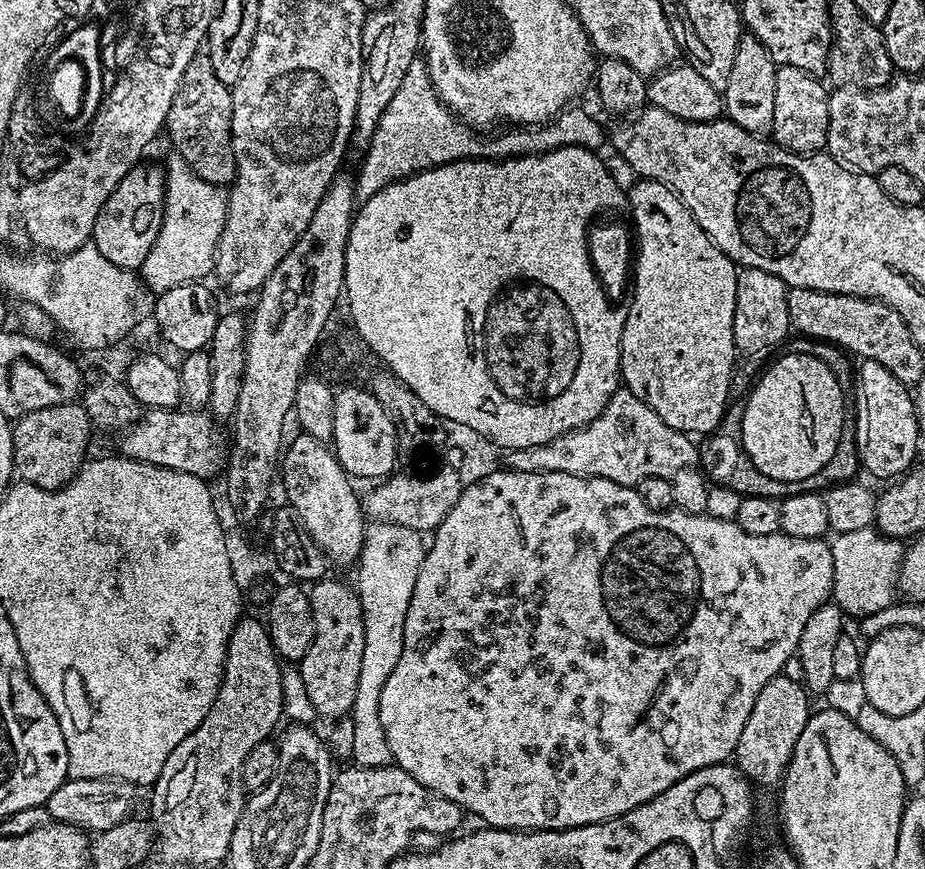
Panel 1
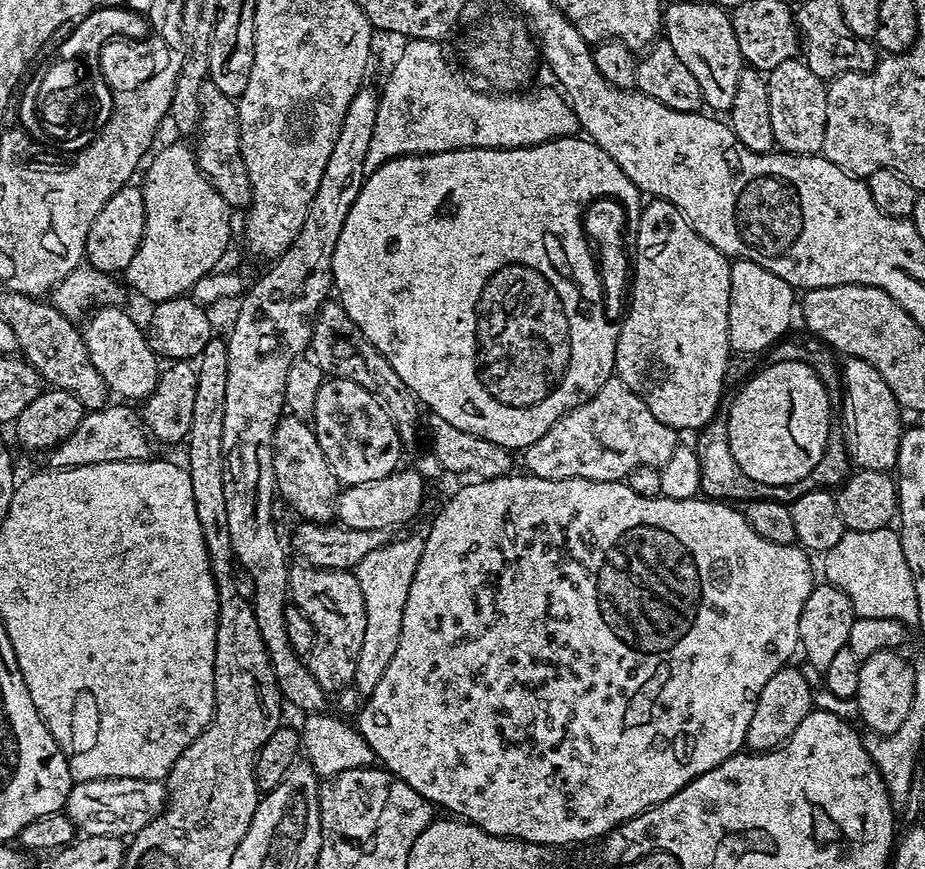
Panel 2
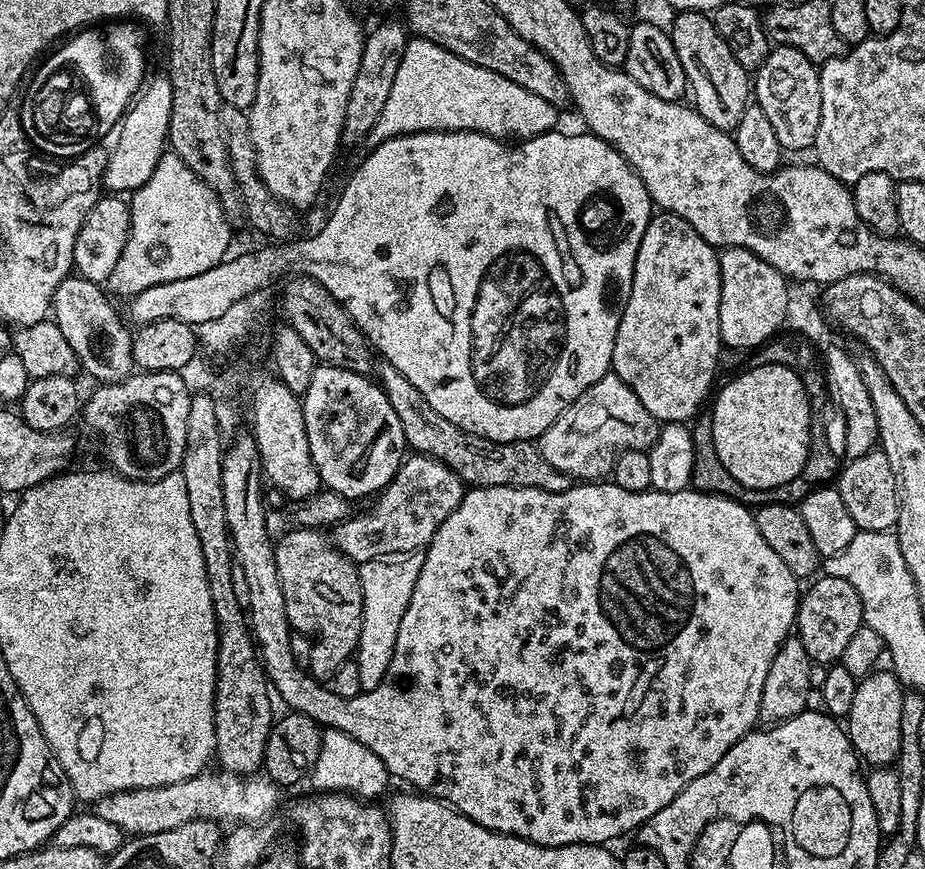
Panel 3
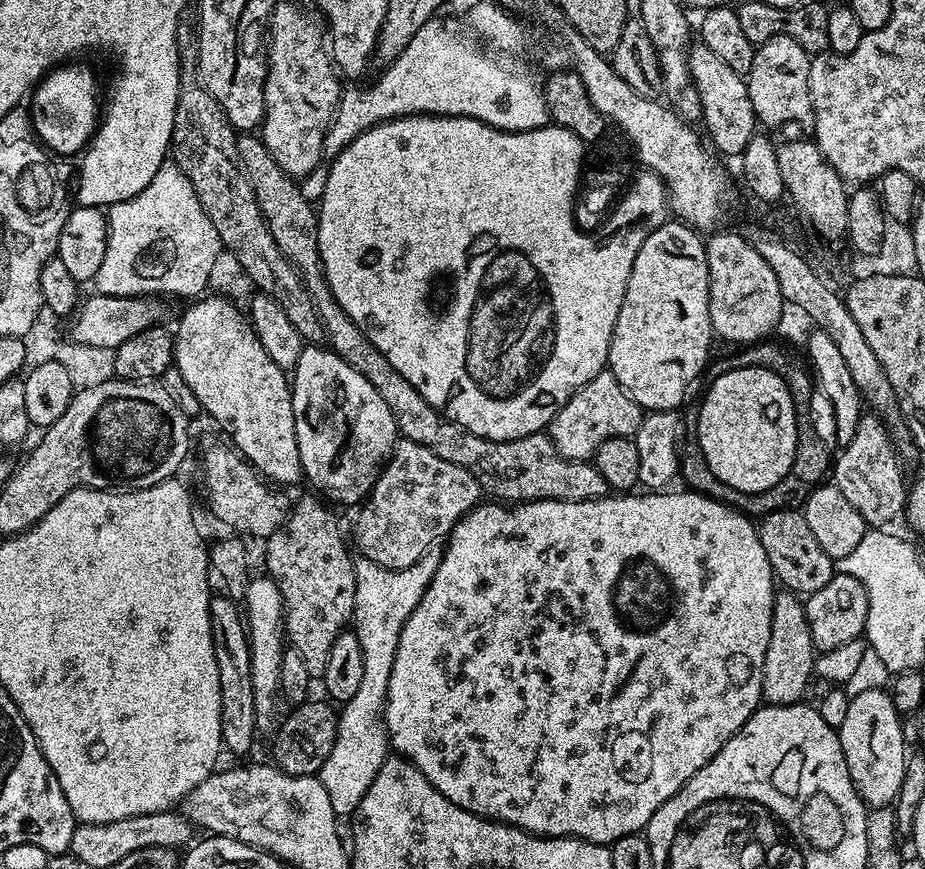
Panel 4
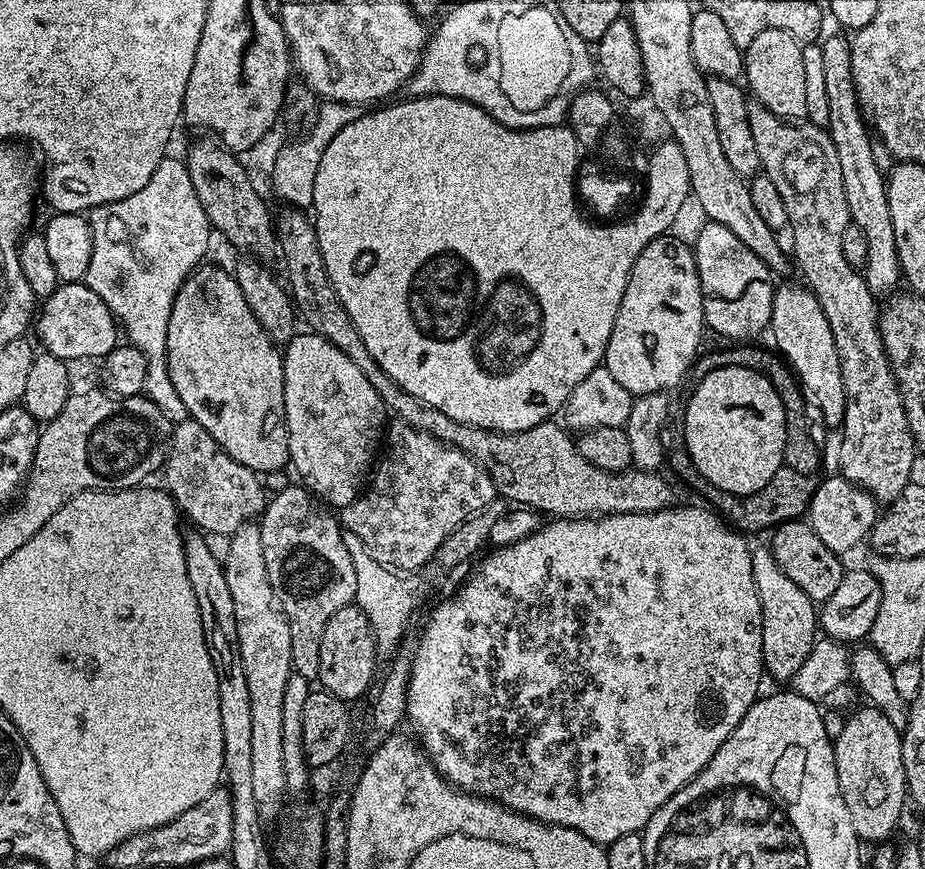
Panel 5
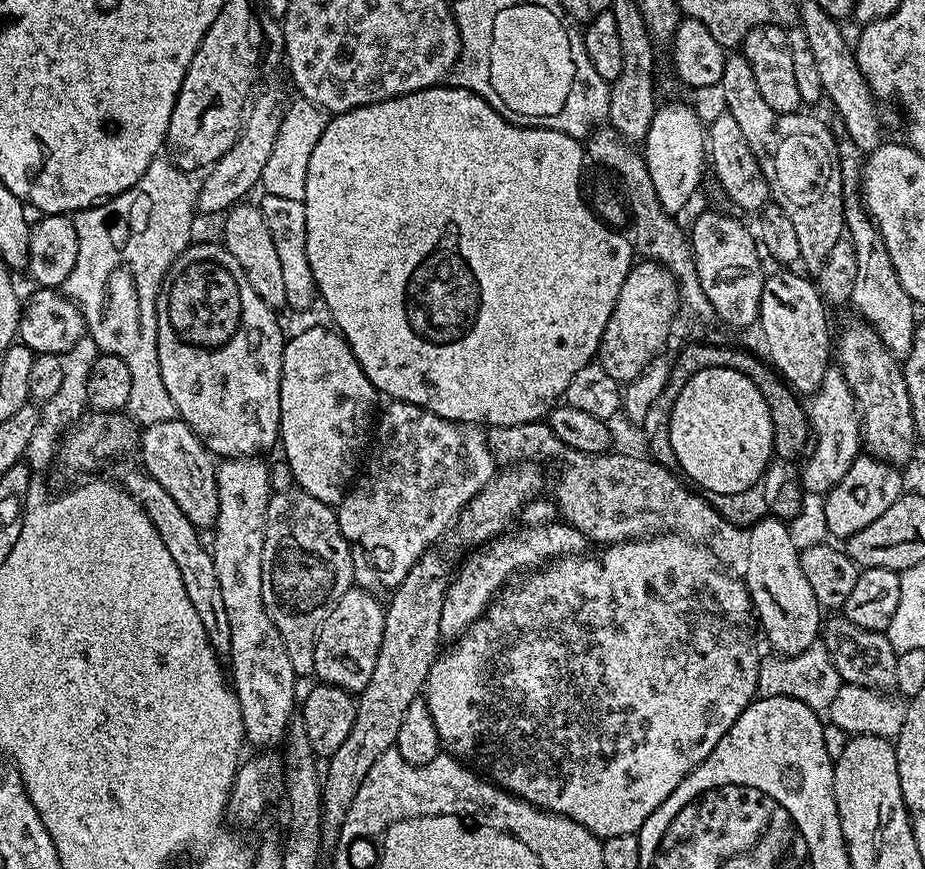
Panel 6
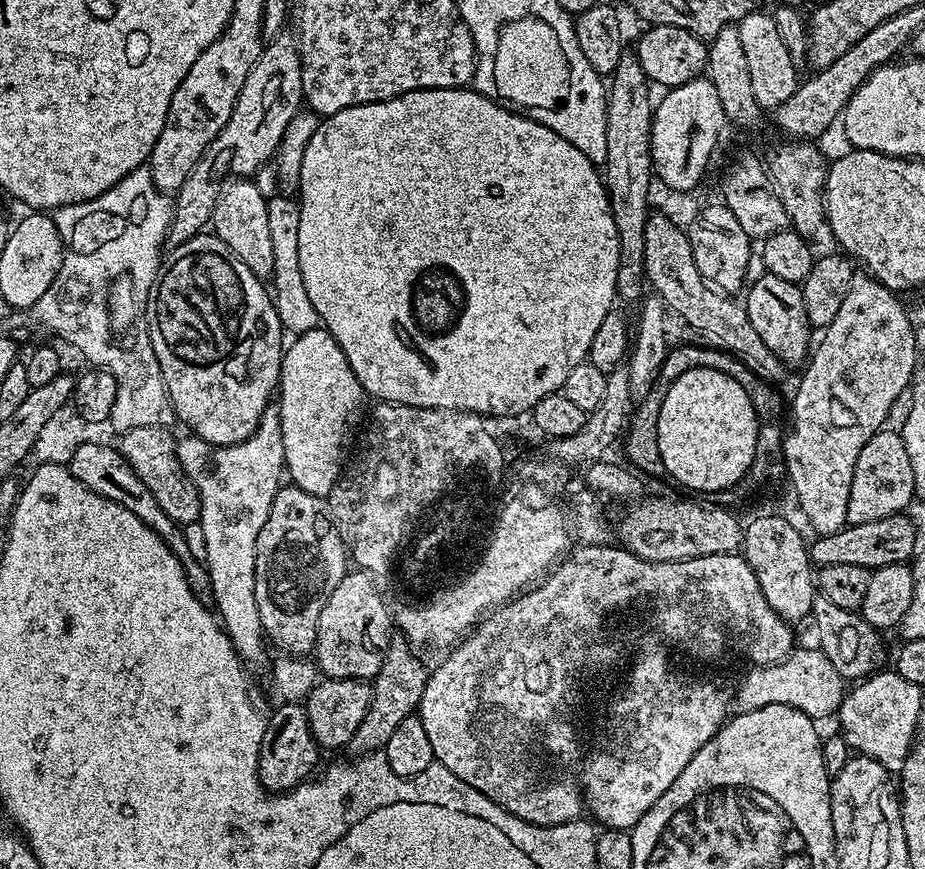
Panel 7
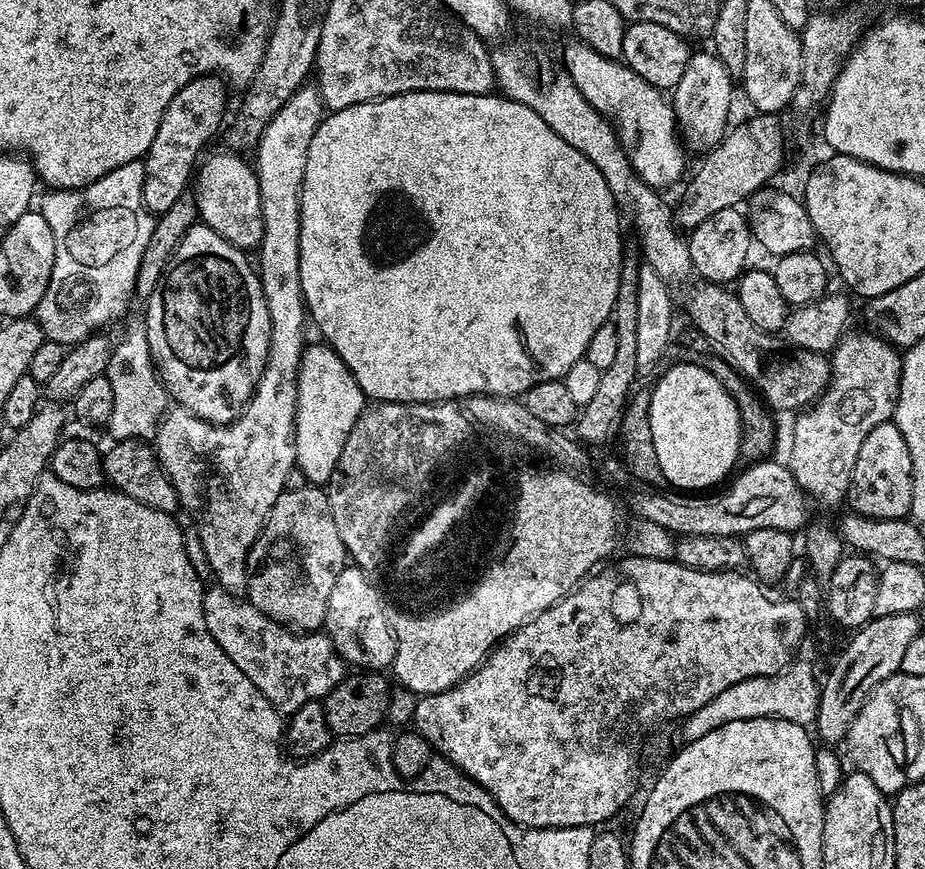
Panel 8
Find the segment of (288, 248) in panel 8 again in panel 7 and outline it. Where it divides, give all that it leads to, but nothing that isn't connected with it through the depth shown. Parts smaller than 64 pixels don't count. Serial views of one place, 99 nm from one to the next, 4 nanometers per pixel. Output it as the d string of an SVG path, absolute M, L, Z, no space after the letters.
M269 406L262 414L255 434L237 444L222 446L191 434L185 437L185 440L176 441L176 457L200 495L198 523L206 533L203 563L212 587L210 600L214 608L216 603L218 619L241 661L256 664L263 658L266 645L262 618L258 618L258 602L254 602L256 547L258 534L262 526L266 526L270 506L281 489L278 474L285 469L280 409Z

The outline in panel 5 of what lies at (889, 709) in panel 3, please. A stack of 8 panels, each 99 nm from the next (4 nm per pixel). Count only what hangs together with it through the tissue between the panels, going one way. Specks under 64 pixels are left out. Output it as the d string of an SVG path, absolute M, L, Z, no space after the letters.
M857 707L851 713L853 716L845 719L842 734L838 734L834 742L834 762L838 770L838 786L855 832L863 841L878 844L890 838L900 820L904 802L906 804L908 800L908 783L902 766L902 732L895 729L879 709L865 707Z

